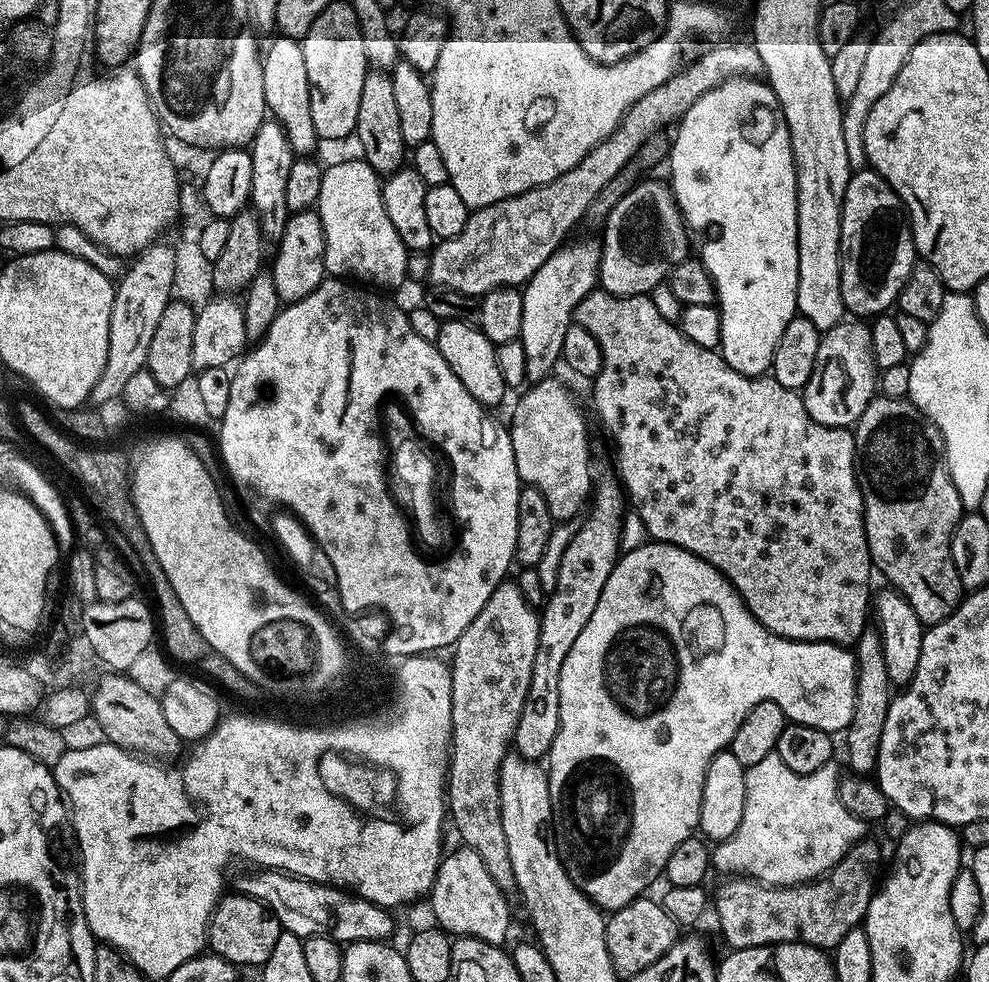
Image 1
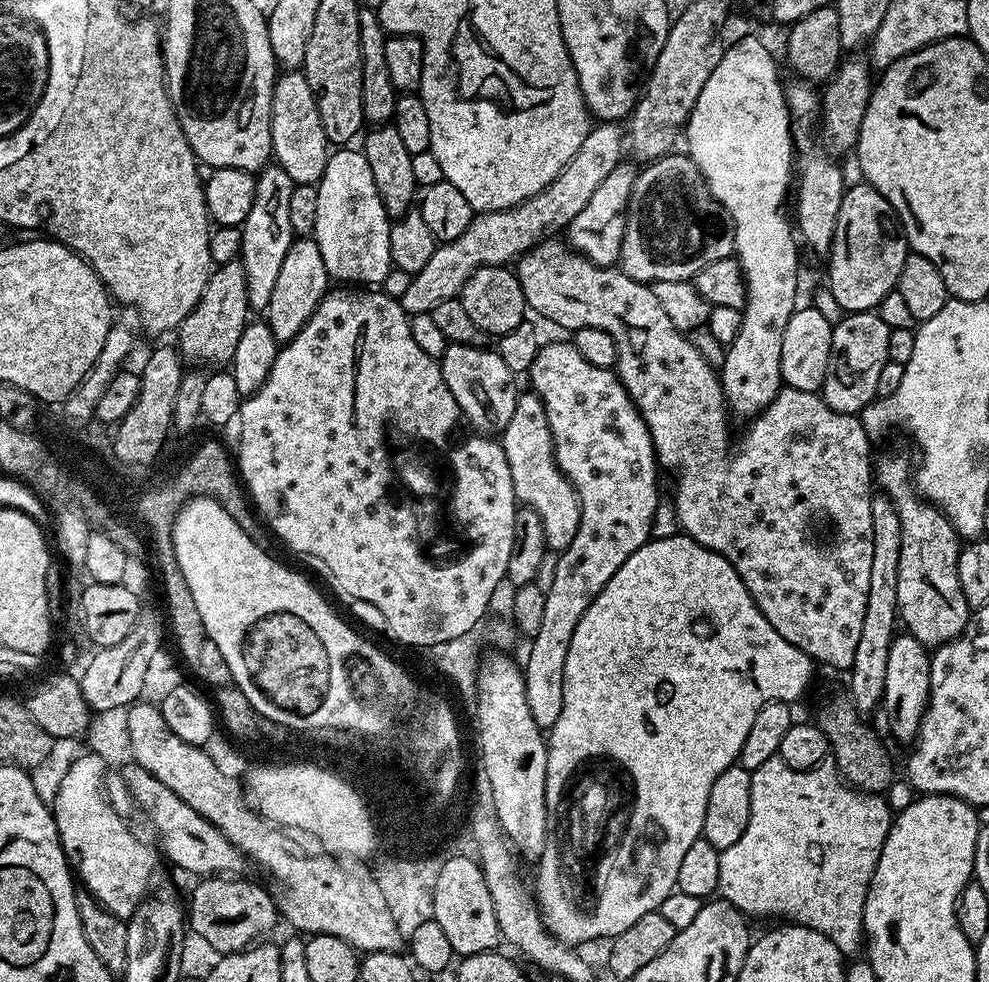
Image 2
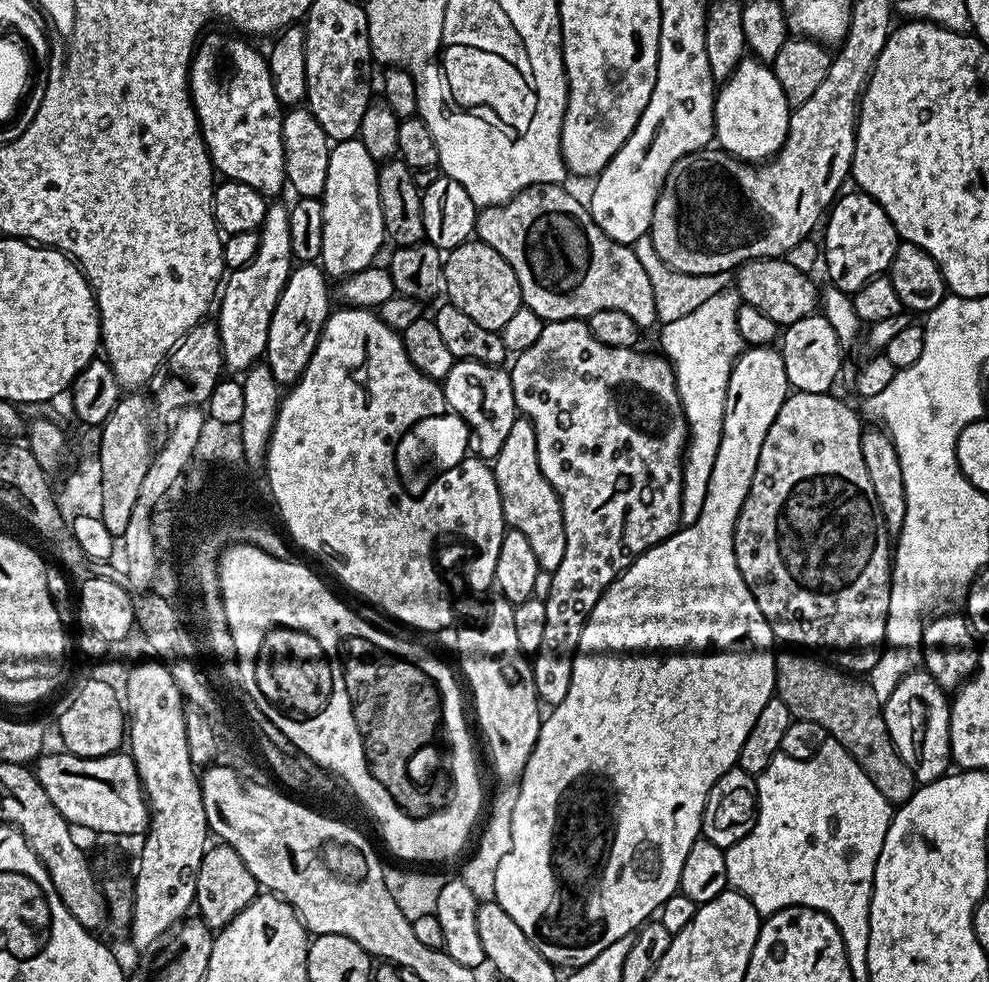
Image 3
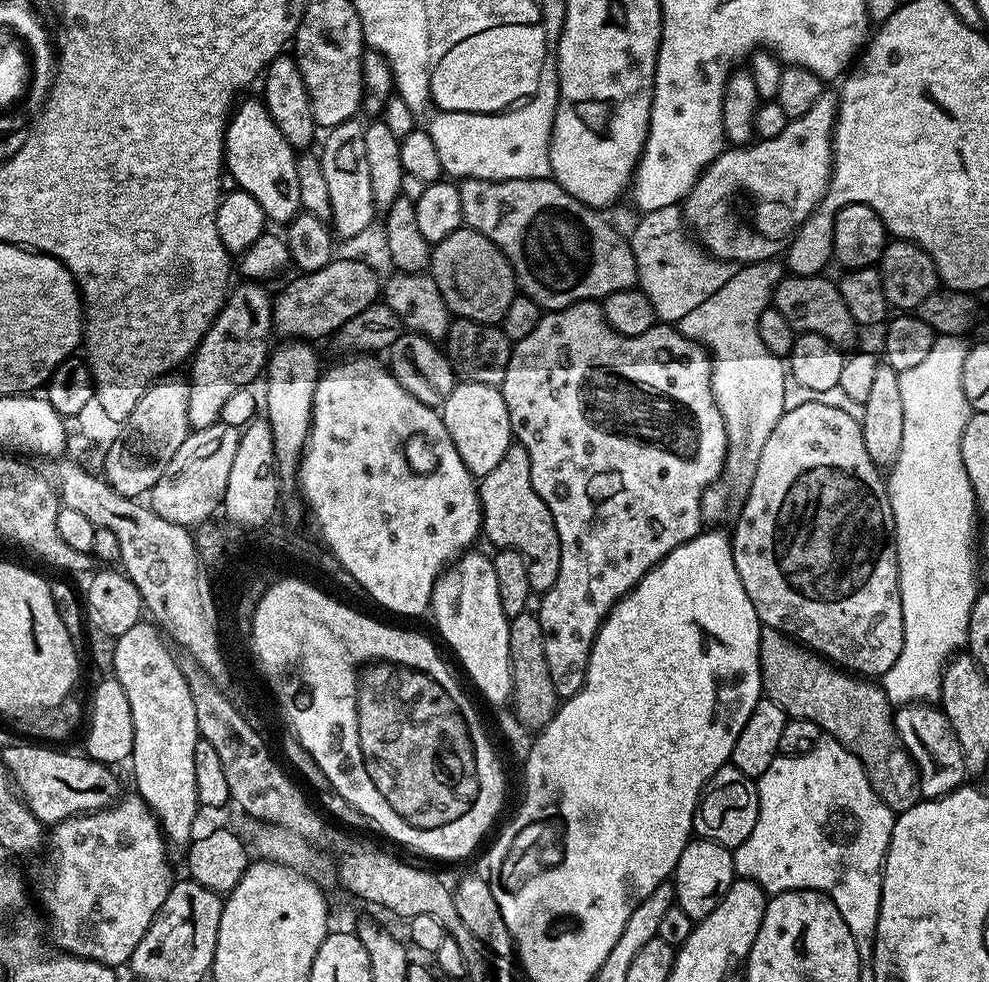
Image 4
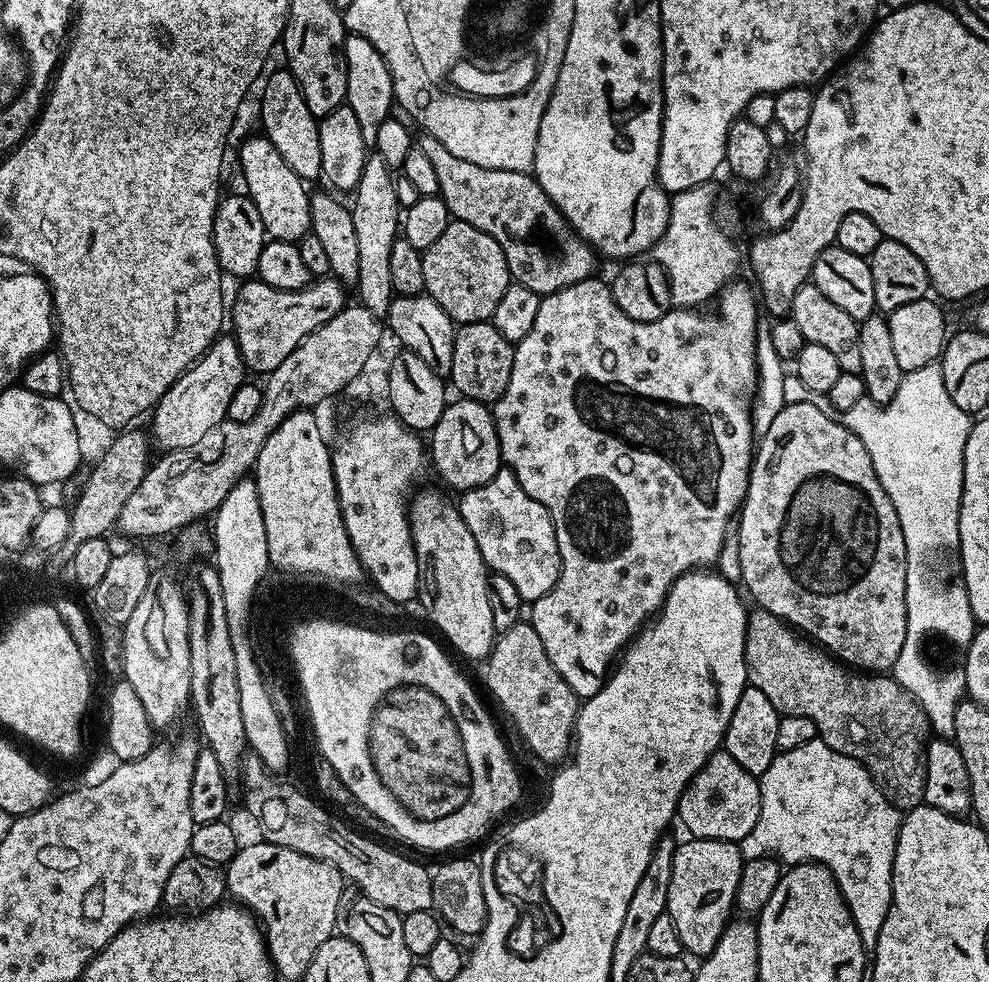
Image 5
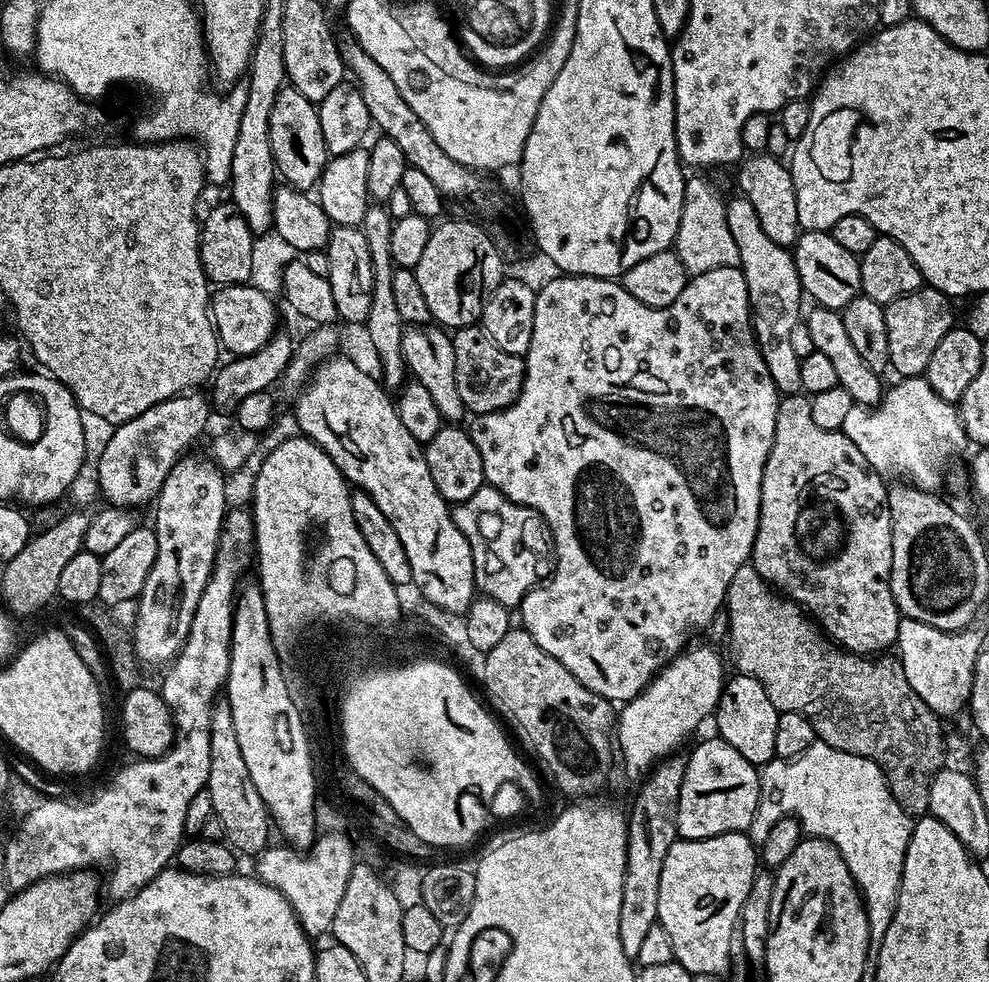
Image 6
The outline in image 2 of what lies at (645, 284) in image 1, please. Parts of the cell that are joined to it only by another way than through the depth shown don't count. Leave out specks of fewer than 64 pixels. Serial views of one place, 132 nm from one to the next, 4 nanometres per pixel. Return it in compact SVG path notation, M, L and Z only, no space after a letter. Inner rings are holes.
M667 154L639 169L624 219L624 237L619 267L630 278L649 286L658 282L691 281L710 262L732 256L736 251L736 226L723 203L712 197L700 167L687 154Z

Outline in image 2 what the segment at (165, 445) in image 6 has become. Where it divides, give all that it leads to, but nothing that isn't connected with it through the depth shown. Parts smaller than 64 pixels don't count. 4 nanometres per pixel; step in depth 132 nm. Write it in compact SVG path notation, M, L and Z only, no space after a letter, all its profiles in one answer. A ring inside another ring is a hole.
M275 162L261 168L256 176L254 206L250 206L250 214L246 214L240 228L242 246L238 257L246 270L249 309L267 309L270 293L274 290L280 267L286 258L286 250L290 250L292 245L294 237L290 226L290 194L294 194L295 189L290 174L286 174L286 170L282 170Z

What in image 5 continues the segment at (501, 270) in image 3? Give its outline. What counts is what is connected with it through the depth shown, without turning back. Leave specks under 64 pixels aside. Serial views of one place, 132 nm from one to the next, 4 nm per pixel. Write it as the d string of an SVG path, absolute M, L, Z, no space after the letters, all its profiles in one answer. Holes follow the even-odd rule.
M452 220L442 230L438 242L423 249L422 255L424 292L446 310L453 322L461 325L491 321L498 302L502 302L502 294L506 294L510 277L506 258L490 234L482 234L482 230L461 220Z

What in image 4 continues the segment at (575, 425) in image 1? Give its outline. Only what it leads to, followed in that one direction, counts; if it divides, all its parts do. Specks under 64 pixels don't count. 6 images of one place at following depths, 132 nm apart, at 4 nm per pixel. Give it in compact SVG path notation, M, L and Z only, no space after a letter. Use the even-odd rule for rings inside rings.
M513 442L506 454L502 454L502 462L498 462L490 474L483 476L478 484L478 495L483 539L496 544L497 549L509 548L522 554L533 590L546 590L554 586L560 565L558 530L546 502L538 498L530 482L529 455L521 444Z

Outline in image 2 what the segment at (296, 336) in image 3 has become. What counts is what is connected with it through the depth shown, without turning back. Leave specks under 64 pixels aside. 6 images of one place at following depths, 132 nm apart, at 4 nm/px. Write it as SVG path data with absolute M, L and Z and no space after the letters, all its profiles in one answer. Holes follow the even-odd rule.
M293 239L290 250L286 250L286 258L280 267L266 309L266 322L274 338L278 342L293 340L302 330L302 326L306 326L306 322L314 314L316 307L324 301L329 291L330 277L326 270L326 262L322 262L322 250L318 250L315 239Z

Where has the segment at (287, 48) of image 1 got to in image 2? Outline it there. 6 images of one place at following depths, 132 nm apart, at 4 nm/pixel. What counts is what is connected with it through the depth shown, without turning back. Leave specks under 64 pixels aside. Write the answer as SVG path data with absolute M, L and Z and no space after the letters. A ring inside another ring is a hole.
M288 70L277 75L272 91L270 134L275 163L279 164L282 170L286 170L286 174L290 174L292 183L319 184L326 170L330 145L326 130L322 130L322 118L318 114L314 90L310 90L310 82L303 71Z

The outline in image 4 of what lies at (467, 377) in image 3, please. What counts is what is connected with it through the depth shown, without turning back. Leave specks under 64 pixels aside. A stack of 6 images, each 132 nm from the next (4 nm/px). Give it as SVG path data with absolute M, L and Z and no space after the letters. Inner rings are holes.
M460 382L439 409L440 419L458 459L464 463L465 473L473 472L483 478L502 462L502 454L514 442L510 418L506 410L504 393L497 386L486 386L482 382Z

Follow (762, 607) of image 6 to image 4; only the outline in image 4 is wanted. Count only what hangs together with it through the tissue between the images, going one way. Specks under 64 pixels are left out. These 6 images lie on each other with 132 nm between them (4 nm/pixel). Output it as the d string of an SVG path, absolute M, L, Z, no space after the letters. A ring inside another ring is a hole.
M765 627L758 632L758 671L763 695L789 717L813 720L821 733L846 746L862 762L870 786L893 813L905 812L920 803L920 771L896 733L894 705L879 683L861 678L825 660L793 637Z

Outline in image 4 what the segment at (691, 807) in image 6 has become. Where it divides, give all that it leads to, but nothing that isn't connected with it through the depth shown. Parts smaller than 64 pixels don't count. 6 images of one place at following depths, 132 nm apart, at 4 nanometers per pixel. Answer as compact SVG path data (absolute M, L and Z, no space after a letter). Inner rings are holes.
M725 766L719 768L700 791L700 801L696 804L692 826L697 837L713 840L735 850L747 838L750 830L754 830L754 822L758 822L759 809L756 780L742 774L742 770Z

